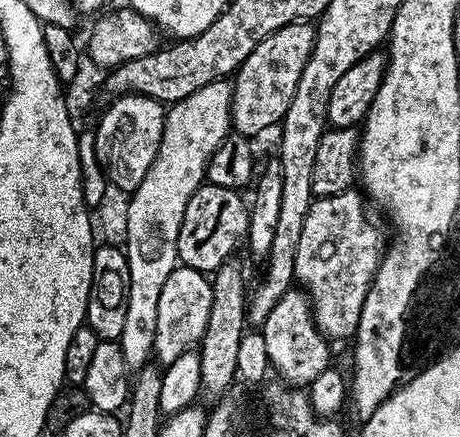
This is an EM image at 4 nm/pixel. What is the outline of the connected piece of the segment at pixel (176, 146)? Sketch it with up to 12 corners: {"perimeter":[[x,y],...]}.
{"perimeter":[[232,85],[167,109],[160,150],[130,197],[131,373],[153,357],[180,222],[232,130]]}

